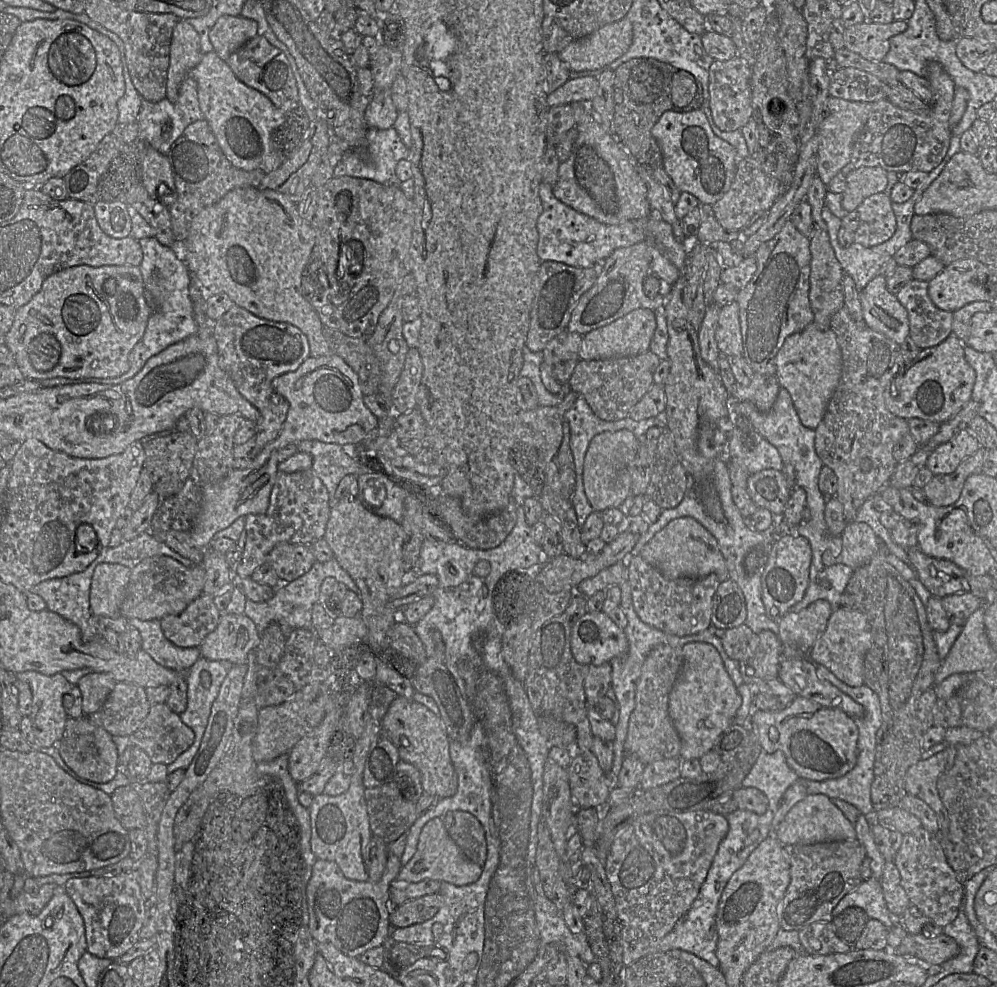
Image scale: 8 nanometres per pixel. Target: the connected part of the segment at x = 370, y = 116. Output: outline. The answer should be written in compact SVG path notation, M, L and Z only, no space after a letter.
M374 91L368 100L365 120L369 128L388 129L394 126L399 111L390 91Z

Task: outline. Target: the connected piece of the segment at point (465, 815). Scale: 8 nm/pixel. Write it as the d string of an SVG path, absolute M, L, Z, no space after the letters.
M467 811L448 812L441 819L449 836L466 858L483 866L487 858L487 843L479 820Z

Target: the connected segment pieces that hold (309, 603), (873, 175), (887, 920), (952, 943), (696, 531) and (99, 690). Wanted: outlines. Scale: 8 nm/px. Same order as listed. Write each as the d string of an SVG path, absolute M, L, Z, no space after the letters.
M333 558L324 563L316 561L303 576L289 583L281 583L275 589L274 596L265 602L254 602L246 599L244 614L255 623L260 635L271 623L279 624L284 633L298 628L314 631L312 608L315 603L321 601L321 585L327 577L335 578L339 583L345 584L349 590L360 596L360 590L351 576Z
M860 167L847 175L847 186L842 193L842 207L852 212L871 195L885 191L888 185L888 171L879 167Z
M871 876L853 891L846 894L836 905L832 914L839 915L849 906L858 906L866 911L869 918L881 921L887 928L902 925L902 917L892 913L884 898L881 881Z
M909 934L899 948L888 948L902 956L914 956L929 964L943 964L960 952L958 943L951 937L941 934L935 938Z
M692 517L672 520L655 534L641 550L641 557L670 580L679 578L703 578L715 574L723 582L729 578L729 571L716 538Z
M90 672L80 678L76 687L82 693L84 715L99 711L116 685L115 679L108 673Z

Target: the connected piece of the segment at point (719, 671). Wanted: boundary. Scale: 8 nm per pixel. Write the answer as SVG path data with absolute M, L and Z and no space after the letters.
M691 642L681 649L683 666L669 694L669 715L681 739L679 757L699 759L713 749L718 736L734 724L742 697L729 676L717 649L705 642Z

